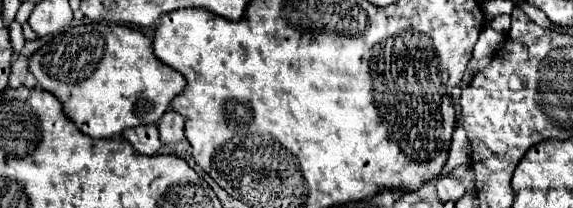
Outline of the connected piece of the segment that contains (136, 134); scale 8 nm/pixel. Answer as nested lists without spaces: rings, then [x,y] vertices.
[[[147,124],[147,126],[135,126],[133,130],[125,130],[121,134],[127,142],[131,142],[131,146],[139,152],[139,154],[155,154],[161,148],[161,140],[159,140],[159,130],[157,124]]]

